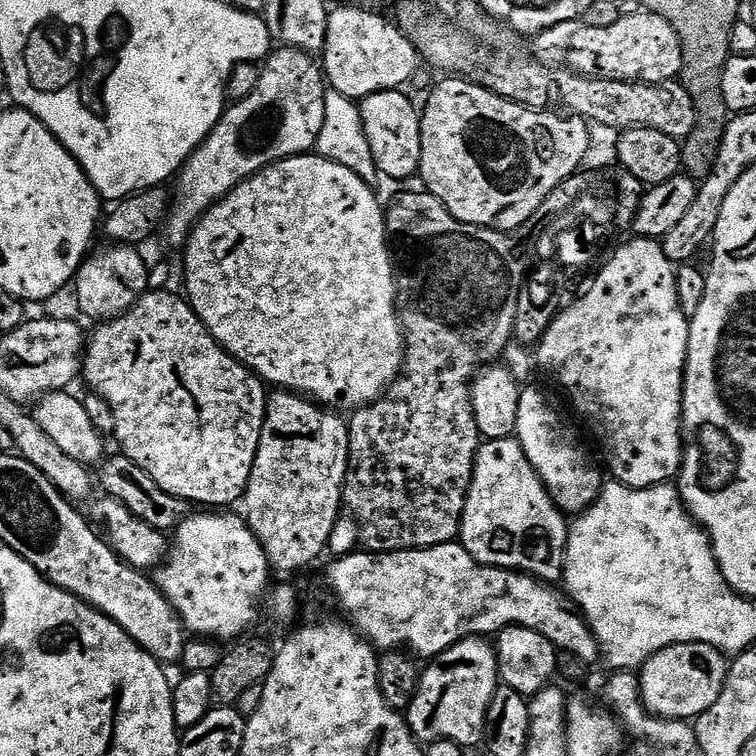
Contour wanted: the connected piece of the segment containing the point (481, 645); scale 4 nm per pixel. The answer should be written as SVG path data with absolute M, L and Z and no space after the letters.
M472 637L448 648L429 664L406 710L409 732L416 744L424 748L445 745L468 750L479 742L479 732L492 704L484 692L500 688L495 649L481 637Z

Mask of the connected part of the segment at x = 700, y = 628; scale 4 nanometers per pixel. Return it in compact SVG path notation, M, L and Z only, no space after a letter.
M613 487L613 492L605 491L587 512L579 517L576 525L571 525L566 536L564 550L564 570L562 573L562 585L568 592L572 592L572 600L575 611L579 613L585 624L593 630L604 627L604 640L599 641L599 655L602 660L612 667L612 670L640 670L647 664L651 656L657 656L659 652L666 652L682 646L686 639L693 639L703 635L707 629L709 619L707 611L711 608L712 600L717 598L717 592L725 588L724 579L720 574L720 568L716 565L716 558L712 555L712 545L706 539L705 533L700 531L691 521L685 509L679 503L663 504L660 500L651 500L651 495L640 490L625 490L623 487Z

